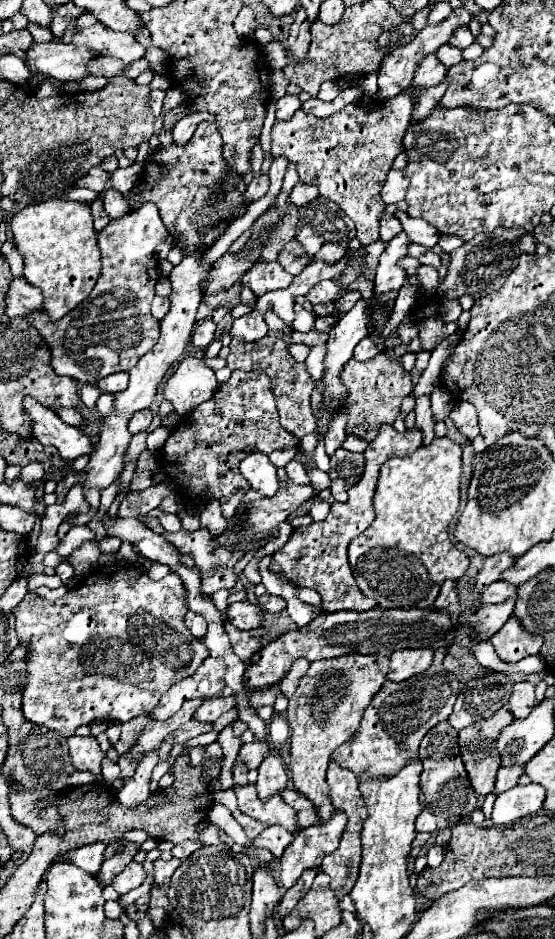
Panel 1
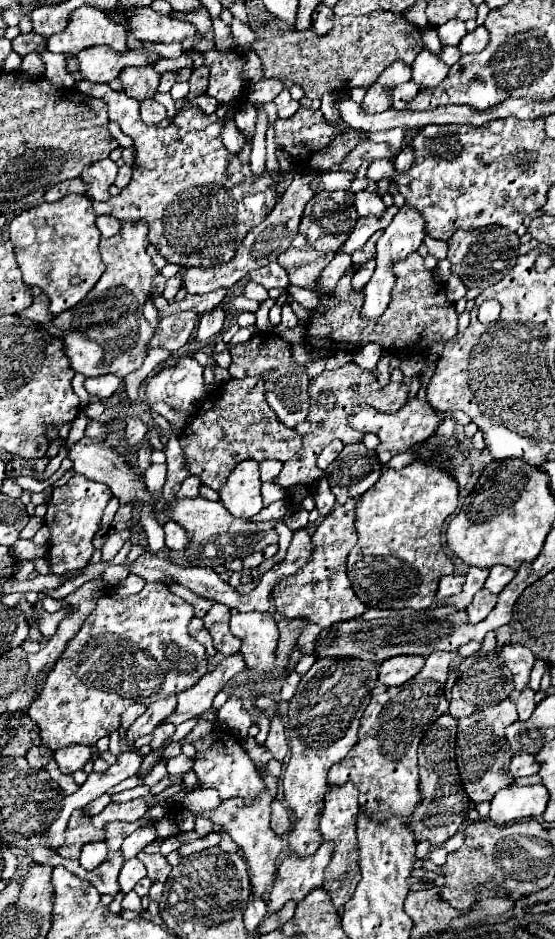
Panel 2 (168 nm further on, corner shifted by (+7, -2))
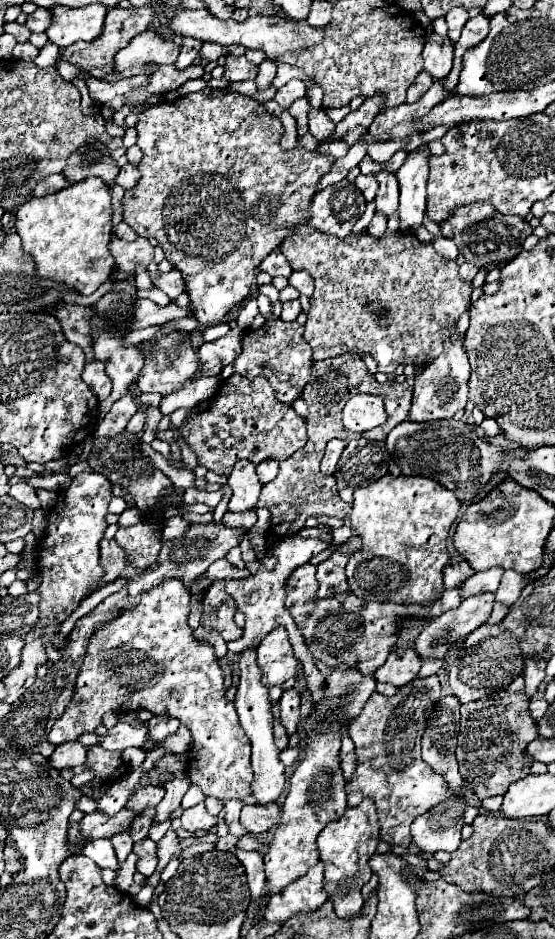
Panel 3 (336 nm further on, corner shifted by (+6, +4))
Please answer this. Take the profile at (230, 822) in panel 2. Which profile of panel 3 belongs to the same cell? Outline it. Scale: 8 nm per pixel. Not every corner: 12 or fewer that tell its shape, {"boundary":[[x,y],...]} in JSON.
{"boundary":[[240,654],[236,710],[252,744],[258,804],[278,800],[284,764],[272,740],[272,704],[256,662]]}

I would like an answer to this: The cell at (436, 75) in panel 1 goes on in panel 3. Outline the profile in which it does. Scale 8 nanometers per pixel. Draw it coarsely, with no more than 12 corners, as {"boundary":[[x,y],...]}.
{"boundary":[[432,34],[422,52],[424,70],[442,80],[452,70],[454,44]]}

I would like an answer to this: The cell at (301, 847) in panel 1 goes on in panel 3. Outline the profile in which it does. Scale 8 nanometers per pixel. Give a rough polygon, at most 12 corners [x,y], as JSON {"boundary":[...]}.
{"boundary":[[318,862],[306,876],[270,898],[268,922],[286,922],[310,914],[328,900],[324,866]]}

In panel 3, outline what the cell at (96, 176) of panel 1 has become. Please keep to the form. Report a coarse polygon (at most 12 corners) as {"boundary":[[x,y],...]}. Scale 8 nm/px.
{"boundary":[[52,174],[34,186],[32,196],[54,194],[68,182],[62,174]]}

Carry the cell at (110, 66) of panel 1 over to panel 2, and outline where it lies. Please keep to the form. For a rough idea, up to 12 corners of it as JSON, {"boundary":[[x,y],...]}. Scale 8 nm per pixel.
{"boundary":[[147,64],[119,74],[125,94],[155,94],[159,74]]}

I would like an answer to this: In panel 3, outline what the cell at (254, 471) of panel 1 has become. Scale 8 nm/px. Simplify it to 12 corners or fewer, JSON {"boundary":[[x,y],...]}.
{"boundary":[[238,460],[228,486],[230,512],[256,506],[262,484],[252,462]]}

